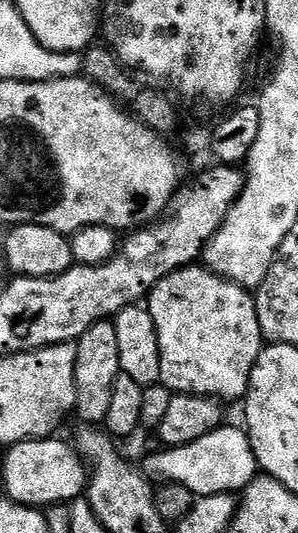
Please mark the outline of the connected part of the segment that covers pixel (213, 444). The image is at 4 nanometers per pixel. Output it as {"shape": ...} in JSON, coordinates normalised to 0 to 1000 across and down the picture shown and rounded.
{"shape":[[[758,803],[718,805],[685,816],[685,824],[658,824],[658,831],[631,831],[587,842],[557,839],[540,844],[547,850],[510,852],[490,867],[473,867],[480,889],[530,906],[604,906],[631,914],[654,934],[822,917],[869,886],[866,863],[852,857],[822,803]]]}

